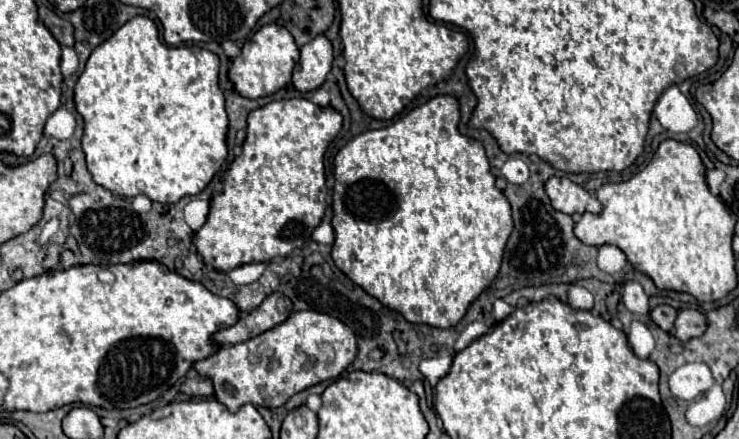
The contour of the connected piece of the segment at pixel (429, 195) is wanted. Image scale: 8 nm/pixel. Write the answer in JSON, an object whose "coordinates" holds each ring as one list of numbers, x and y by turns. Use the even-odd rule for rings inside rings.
{"coordinates":[[441,95,435,97,431,101,427,101,425,105,409,111,405,117,401,117,399,121,395,121,389,127,383,129,373,129,373,131,365,131,357,137,353,137,337,155,335,155,335,187,333,187,333,231,335,231,335,241,333,241,333,251,331,257,335,261,335,265,361,289,365,289,365,293,369,293,371,297,377,297,383,305,389,305,389,309,397,309,397,313,401,313,409,323,419,323,419,325,431,325,431,327,439,327,441,325,457,325,463,315,467,313,469,305,481,295,483,289,487,289,491,285,491,281,497,277,499,265,501,265,501,257,505,251,505,243,511,235,513,229,513,219,511,219,511,207,507,203,507,199,503,197,503,193,495,187,495,177,491,175,489,169,489,161,485,155,485,149,479,141,463,137,457,129,459,123,459,103,455,97,449,95]]}

